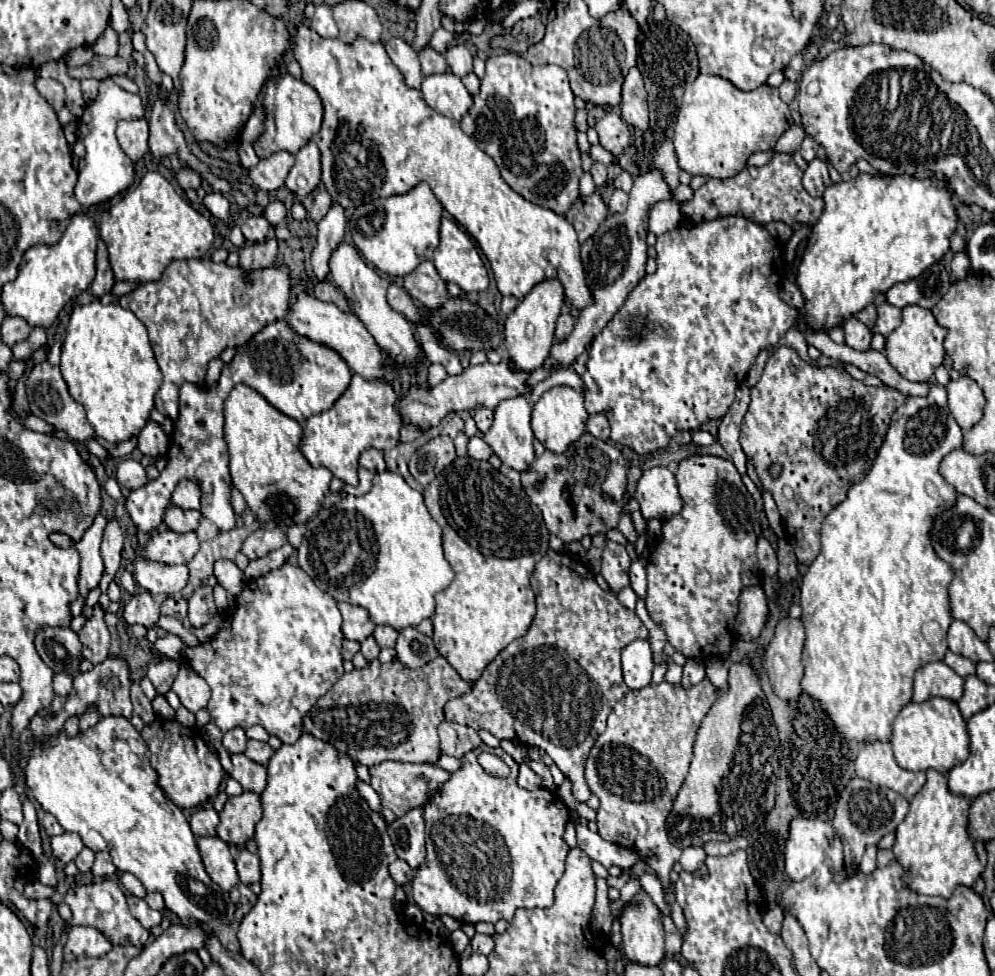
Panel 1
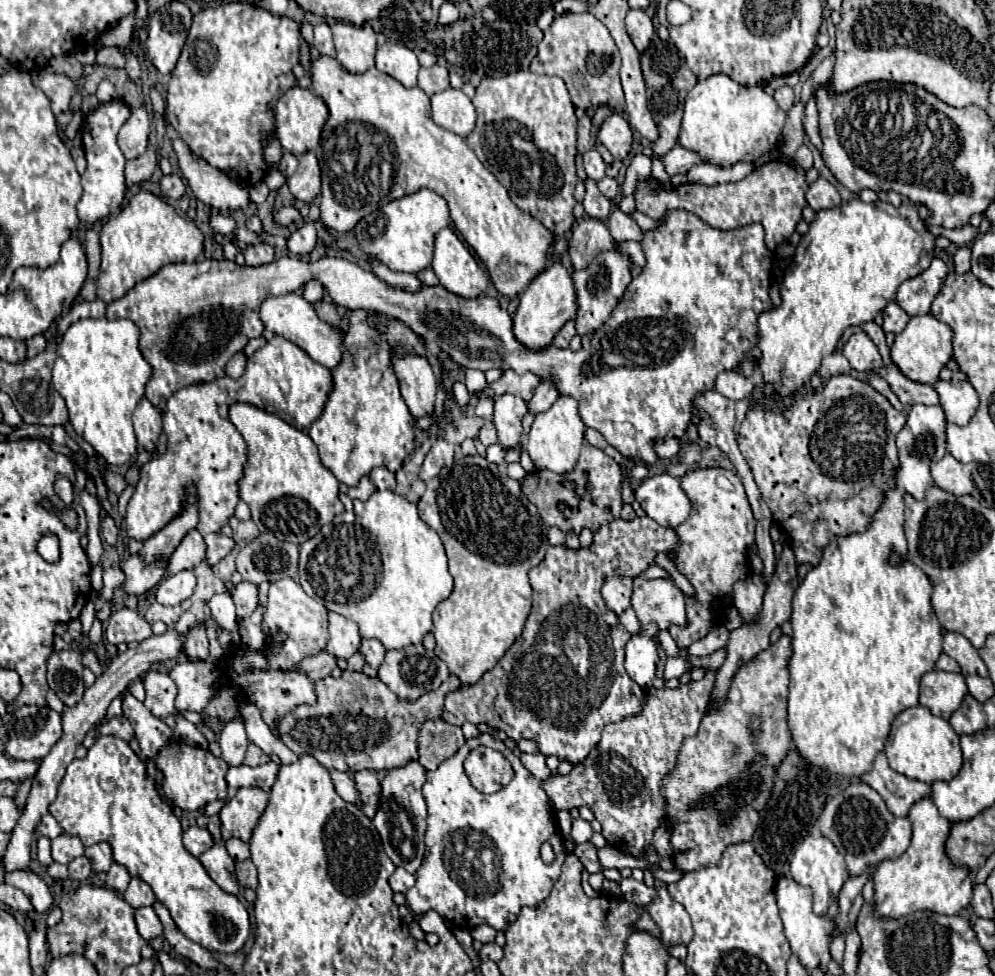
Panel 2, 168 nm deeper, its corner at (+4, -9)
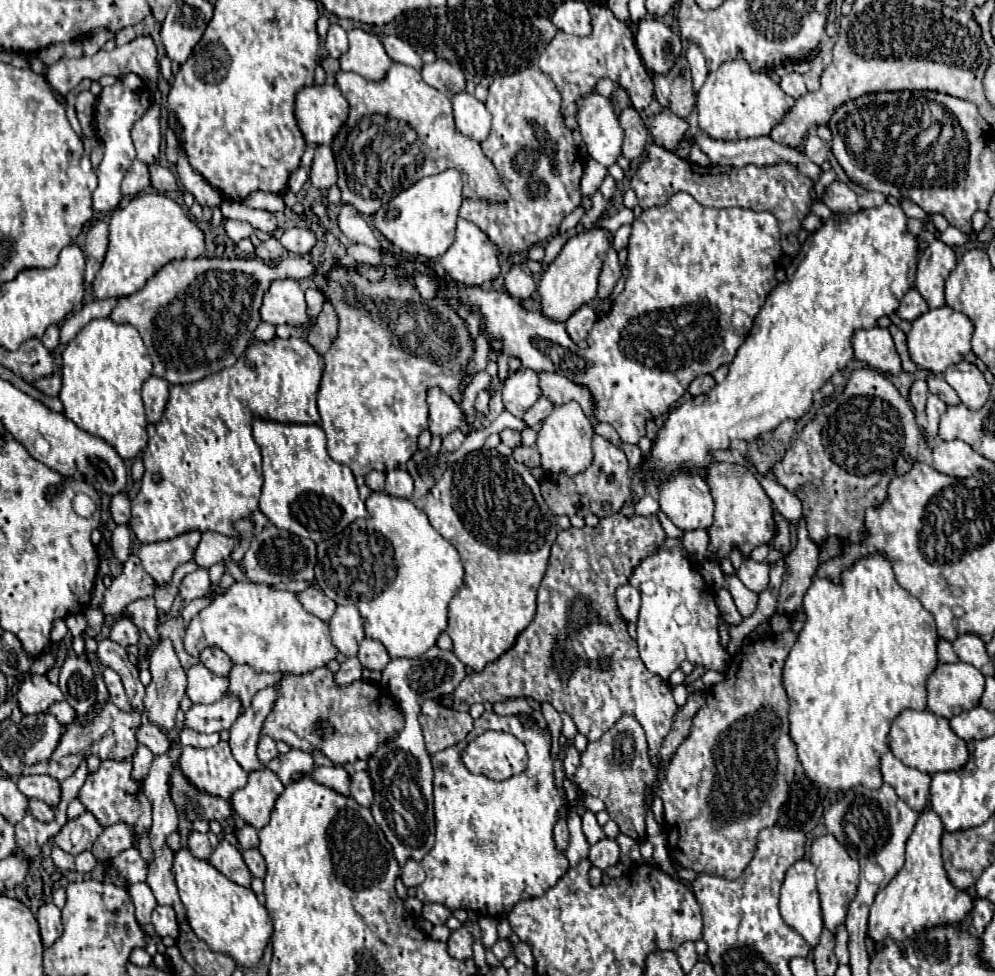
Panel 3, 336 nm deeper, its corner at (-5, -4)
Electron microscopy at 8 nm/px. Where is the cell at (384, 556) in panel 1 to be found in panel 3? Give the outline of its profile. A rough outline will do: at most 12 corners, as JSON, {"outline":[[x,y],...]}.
{"outline":[[411,499],[317,545],[317,585],[393,659],[447,629],[455,545]]}

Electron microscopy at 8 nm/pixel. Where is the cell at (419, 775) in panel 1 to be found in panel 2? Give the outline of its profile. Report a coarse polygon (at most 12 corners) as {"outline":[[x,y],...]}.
{"outline":[[360,770],[354,784],[360,810],[372,818],[380,798],[380,778]]}

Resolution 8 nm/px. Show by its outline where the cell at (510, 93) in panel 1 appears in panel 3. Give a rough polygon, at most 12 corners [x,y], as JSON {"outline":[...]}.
{"outline":[[537,67],[495,77],[483,153],[511,199],[465,199],[501,253],[557,235],[583,163]]}

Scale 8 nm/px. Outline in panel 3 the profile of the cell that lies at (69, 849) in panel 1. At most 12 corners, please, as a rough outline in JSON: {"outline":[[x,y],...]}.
{"outline":[[85,811],[53,841],[65,853],[91,849],[103,827]]}

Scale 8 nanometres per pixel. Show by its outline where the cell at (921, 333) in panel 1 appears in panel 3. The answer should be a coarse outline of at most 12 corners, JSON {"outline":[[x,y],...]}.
{"outline":[[951,307],[913,321],[917,367],[943,375],[971,351],[973,323]]}

